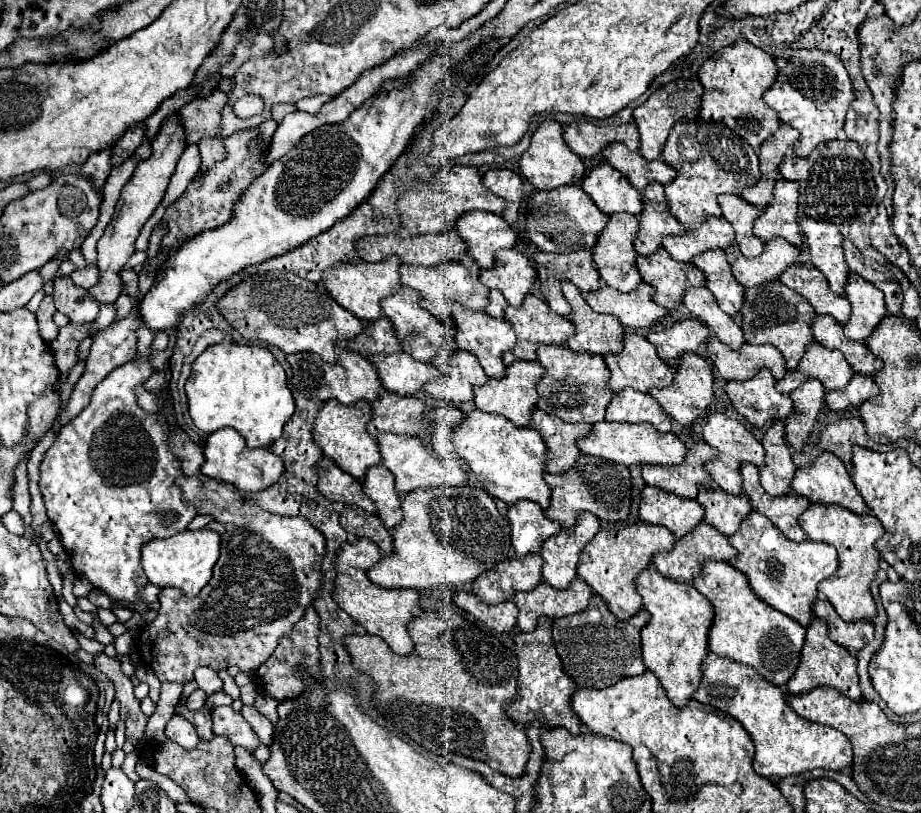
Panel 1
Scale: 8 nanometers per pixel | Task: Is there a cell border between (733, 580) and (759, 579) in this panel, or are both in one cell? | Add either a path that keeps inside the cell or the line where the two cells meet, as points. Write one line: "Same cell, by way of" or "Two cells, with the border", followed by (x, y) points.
Two cells, with the border (730, 562), (737, 570), (740, 570), (747, 576), (753, 592), (756, 592), (759, 598), (773, 606), (775, 610), (790, 616), (806, 629)

